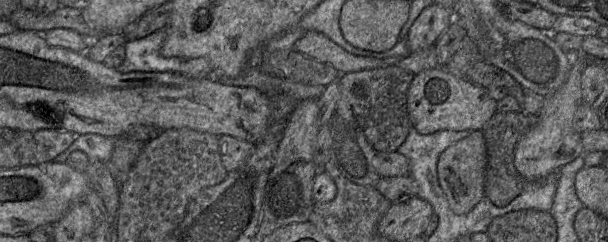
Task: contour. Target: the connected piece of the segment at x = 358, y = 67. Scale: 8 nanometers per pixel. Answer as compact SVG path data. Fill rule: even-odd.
M318 31L306 32L295 42L293 49L312 59L332 65L341 75L399 65L397 58L378 59L350 54Z

